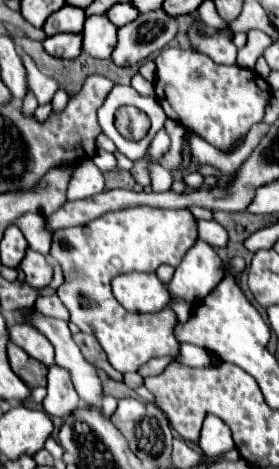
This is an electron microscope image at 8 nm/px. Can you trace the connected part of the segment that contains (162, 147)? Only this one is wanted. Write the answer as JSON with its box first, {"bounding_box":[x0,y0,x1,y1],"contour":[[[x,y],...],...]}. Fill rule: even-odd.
{"bounding_box":[148,129,170,161],"contour":[[[162,129],[162,131],[158,131],[158,133],[156,133],[156,137],[152,139],[148,153],[150,153],[150,157],[152,157],[152,159],[156,159],[156,161],[158,161],[158,159],[168,151],[168,147],[170,147],[170,137],[168,137],[168,135],[166,135],[166,131]]]}

